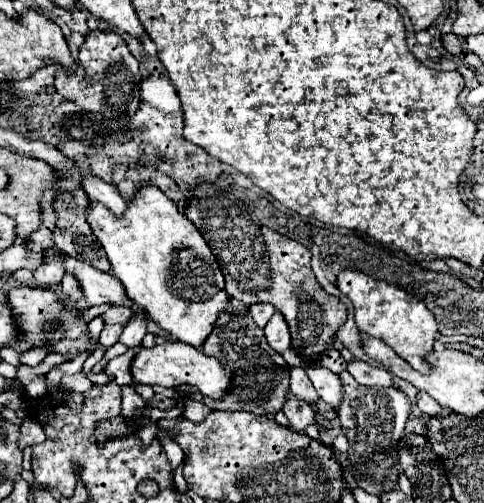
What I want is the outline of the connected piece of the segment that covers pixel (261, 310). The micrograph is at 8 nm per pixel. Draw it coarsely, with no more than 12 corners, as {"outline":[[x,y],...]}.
{"outline":[[271,304],[251,306],[251,316],[265,328],[275,308]]}

